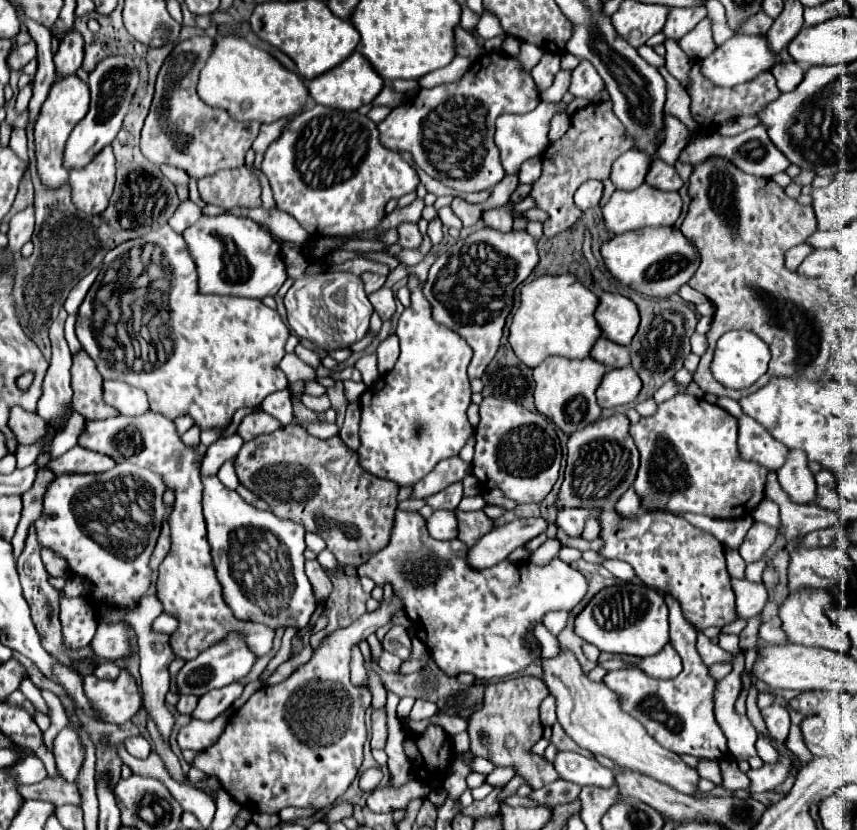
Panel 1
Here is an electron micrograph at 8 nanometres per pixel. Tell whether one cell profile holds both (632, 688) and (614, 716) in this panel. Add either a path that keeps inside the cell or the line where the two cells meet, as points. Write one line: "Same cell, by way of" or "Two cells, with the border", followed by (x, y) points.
Two cells, with the border (603, 681), (603, 684), (619, 697), (619, 704), (627, 714), (638, 720), (661, 746), (681, 755)

